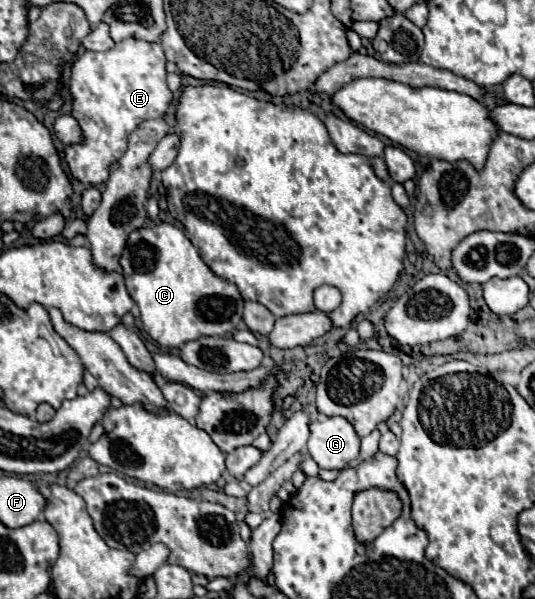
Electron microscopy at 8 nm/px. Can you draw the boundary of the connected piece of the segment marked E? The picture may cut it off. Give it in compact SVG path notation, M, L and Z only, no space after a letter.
M123 39L105 53L85 51L71 69L73 117L79 121L85 143L69 145L65 161L75 179L89 185L99 185L109 179L111 165L117 163L125 149L131 131L145 119L159 119L173 101L165 77L165 53L159 43L139 39Z

